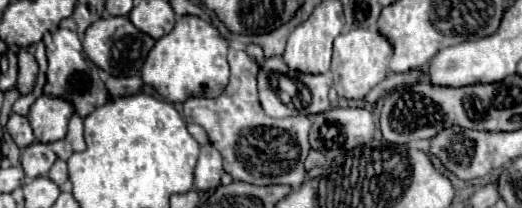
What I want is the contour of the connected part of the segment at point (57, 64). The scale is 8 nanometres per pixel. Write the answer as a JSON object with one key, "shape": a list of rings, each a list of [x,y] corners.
{"shape":[[[59,28],[55,34],[51,34],[45,40],[45,46],[47,46],[47,60],[49,60],[47,84],[43,88],[45,94],[69,100],[75,106],[75,112],[83,118],[87,114],[91,114],[95,108],[109,102],[109,92],[107,92],[103,80],[99,78],[99,68],[87,58],[87,54],[83,52],[81,40],[75,32],[67,30],[67,28]]]}

